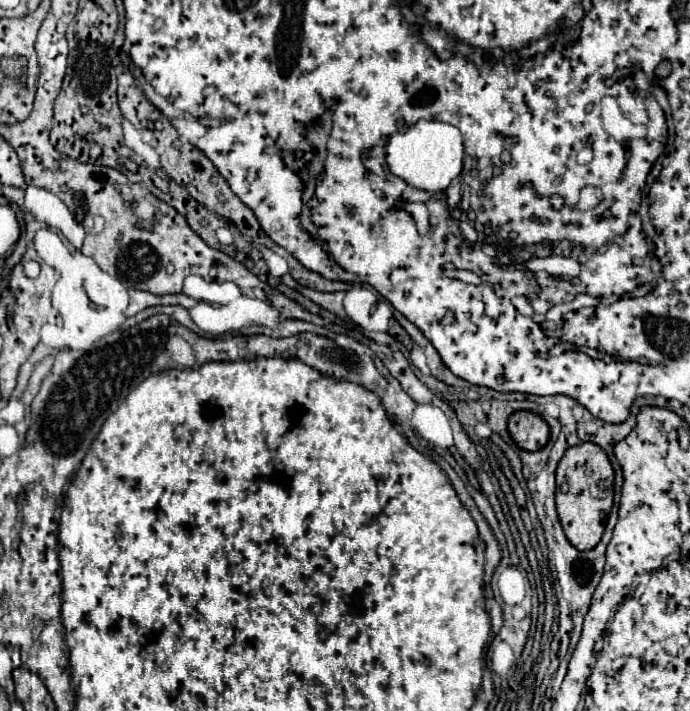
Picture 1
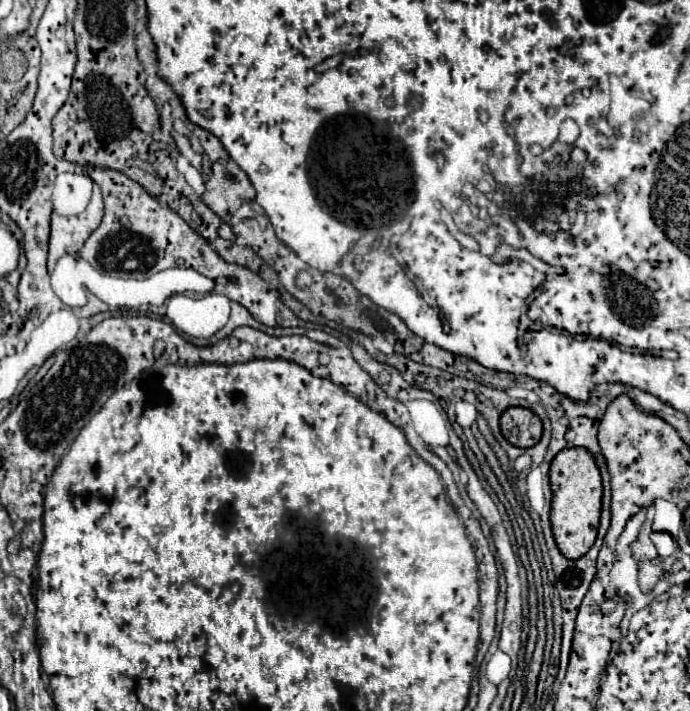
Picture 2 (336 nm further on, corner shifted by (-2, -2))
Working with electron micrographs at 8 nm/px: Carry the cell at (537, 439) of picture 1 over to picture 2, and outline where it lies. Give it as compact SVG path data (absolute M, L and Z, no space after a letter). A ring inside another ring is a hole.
M507 408L501 416L501 430L503 436L519 448L535 446L541 440L541 420L533 410L527 408ZM519 428L519 436L511 436L511 430Z

